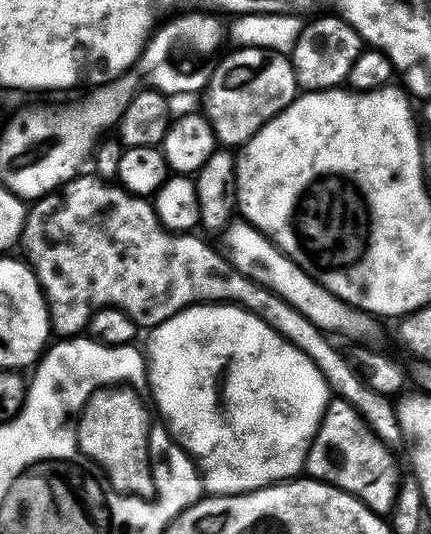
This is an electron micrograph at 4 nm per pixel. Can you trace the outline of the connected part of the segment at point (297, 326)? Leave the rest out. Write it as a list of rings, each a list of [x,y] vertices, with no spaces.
[[[81,174],[69,184],[65,184],[60,198],[60,205],[53,212],[51,204],[53,201],[48,198],[39,201],[29,211],[22,237],[22,249],[24,248],[25,252],[23,255],[32,271],[36,273],[40,289],[48,299],[52,331],[57,337],[76,338],[87,333],[88,323],[94,318],[94,314],[98,314],[104,308],[122,310],[141,329],[151,330],[162,326],[162,322],[170,322],[170,318],[198,304],[235,304],[262,318],[262,322],[266,322],[266,326],[270,326],[279,336],[286,338],[286,342],[302,350],[302,354],[306,354],[306,358],[310,358],[310,362],[314,362],[314,366],[322,370],[322,374],[328,379],[329,389],[339,399],[354,406],[354,410],[358,410],[358,414],[372,427],[372,433],[382,443],[396,446],[403,441],[404,435],[398,426],[395,403],[389,397],[375,392],[356,373],[353,361],[351,359],[348,361],[332,345],[335,343],[321,328],[314,326],[310,318],[298,314],[298,310],[294,310],[290,302],[278,298],[278,294],[246,278],[246,274],[239,272],[215,247],[212,249],[206,241],[199,240],[199,235],[168,231],[156,213],[155,203],[151,199],[136,196],[120,187],[119,183],[109,182],[95,174]]]

